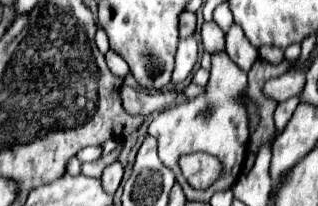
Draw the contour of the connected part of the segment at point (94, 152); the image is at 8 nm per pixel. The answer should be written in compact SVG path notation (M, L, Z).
M101 146L85 147L77 154L78 160L81 162L90 162L93 160L98 160L102 156Z

